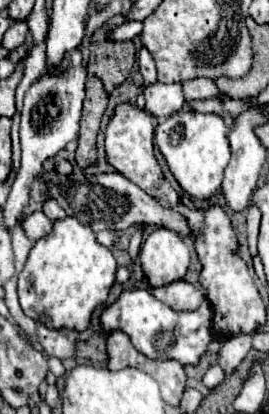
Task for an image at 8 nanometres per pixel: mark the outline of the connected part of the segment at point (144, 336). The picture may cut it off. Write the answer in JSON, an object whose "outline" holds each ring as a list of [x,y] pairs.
{"outline":[[[146,288],[124,290],[114,304],[104,308],[100,316],[104,332],[122,330],[134,348],[152,360],[178,360],[180,364],[198,364],[206,346],[212,342],[212,306],[208,300],[194,312],[174,312],[152,296]]]}

